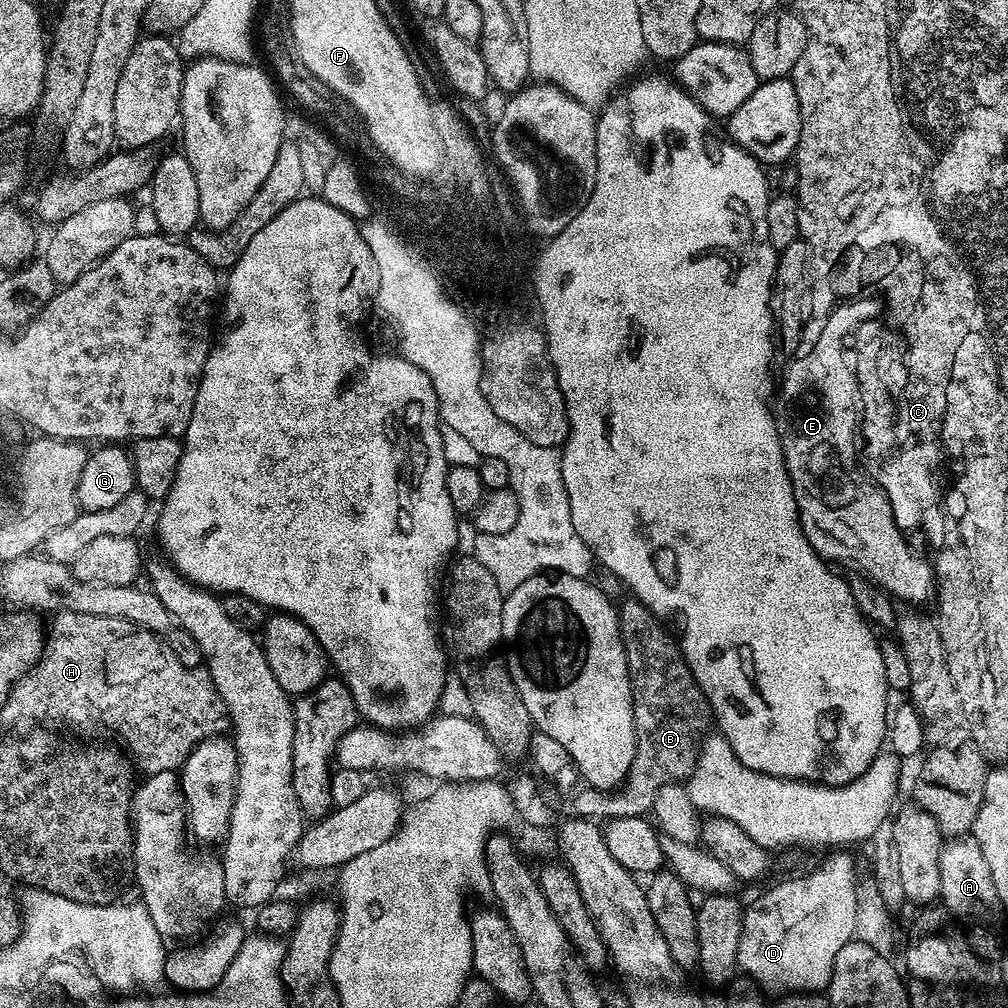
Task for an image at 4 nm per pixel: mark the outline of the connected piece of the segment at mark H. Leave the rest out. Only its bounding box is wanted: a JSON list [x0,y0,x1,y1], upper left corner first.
[2,610,207,776]

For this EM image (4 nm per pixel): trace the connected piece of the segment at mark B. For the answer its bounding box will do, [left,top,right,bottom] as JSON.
[608,599,713,817]

